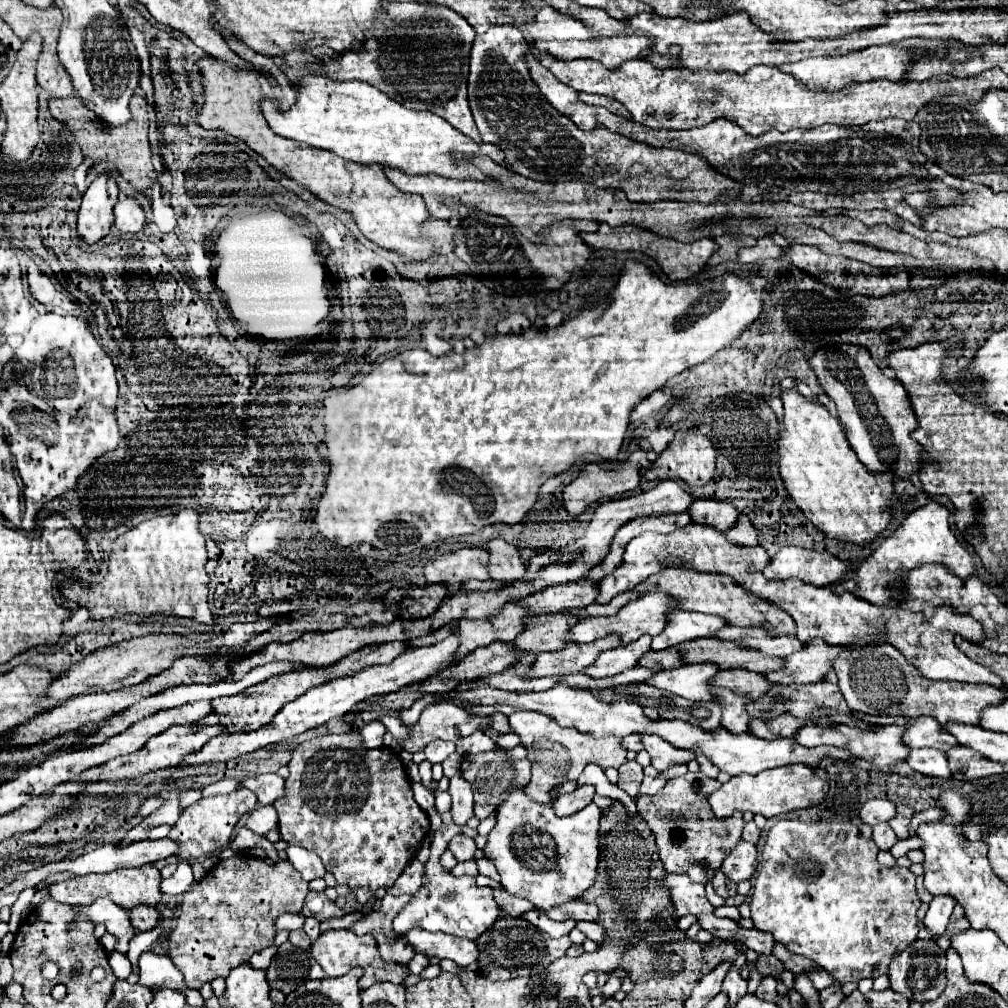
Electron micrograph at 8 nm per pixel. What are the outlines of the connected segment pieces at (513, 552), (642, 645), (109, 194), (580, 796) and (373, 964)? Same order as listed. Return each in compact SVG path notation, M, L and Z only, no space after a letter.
M490 539L486 543L486 551L490 553L488 565L492 581L514 581L526 573L526 565L520 557L520 551L504 539Z
M648 635L640 637L638 641L634 641L630 645L622 645L622 647L604 651L602 655L598 655L598 659L590 667L584 669L584 673L590 675L590 677L596 677L596 679L616 675L620 671L626 671L626 669L636 667L638 659L646 651L650 651L650 637Z
M110 173L98 175L98 179L94 179L84 193L78 211L78 235L84 239L84 243L98 243L110 233L110 227L114 223L112 209L116 205L116 199L118 187Z
M590 785L578 787L578 789L572 791L572 793L566 793L566 795L558 797L558 799L554 801L554 813L556 813L558 817L576 813L576 811L584 809L584 807L592 801L594 793L596 793L596 791L594 791L594 787L590 787Z
M326 931L322 933L314 943L312 943L312 955L318 961L318 965L324 969L326 977L340 977L346 971L350 971L352 967L362 967L364 969L364 977L358 981L360 989L368 989L378 981L390 981L390 983L404 983L404 979L410 975L408 965L400 965L400 963L386 963L380 953L378 953L378 945L374 935L364 935L358 937L354 931Z

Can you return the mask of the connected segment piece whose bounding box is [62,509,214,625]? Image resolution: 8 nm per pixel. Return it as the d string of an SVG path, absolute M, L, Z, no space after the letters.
M182 509L172 515L142 521L114 541L108 575L100 585L86 587L66 579L62 583L62 595L80 607L86 607L92 619L174 615L210 625L214 621L208 609L210 579L204 571L208 553L206 539L198 531L198 517L200 515L194 509Z

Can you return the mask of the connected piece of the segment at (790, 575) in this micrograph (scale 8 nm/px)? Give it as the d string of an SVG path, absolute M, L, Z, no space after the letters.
M782 547L764 569L766 579L800 579L810 585L830 585L846 575L846 567L830 553L802 547Z

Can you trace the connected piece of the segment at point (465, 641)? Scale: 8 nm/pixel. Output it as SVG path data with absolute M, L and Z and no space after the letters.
M514 601L506 603L500 613L488 617L488 619L460 619L456 635L460 637L458 655L454 655L456 661L466 657L476 647L490 645L494 641L506 641L510 643L516 635L522 633L524 623L522 619L528 615L526 609L518 607Z

